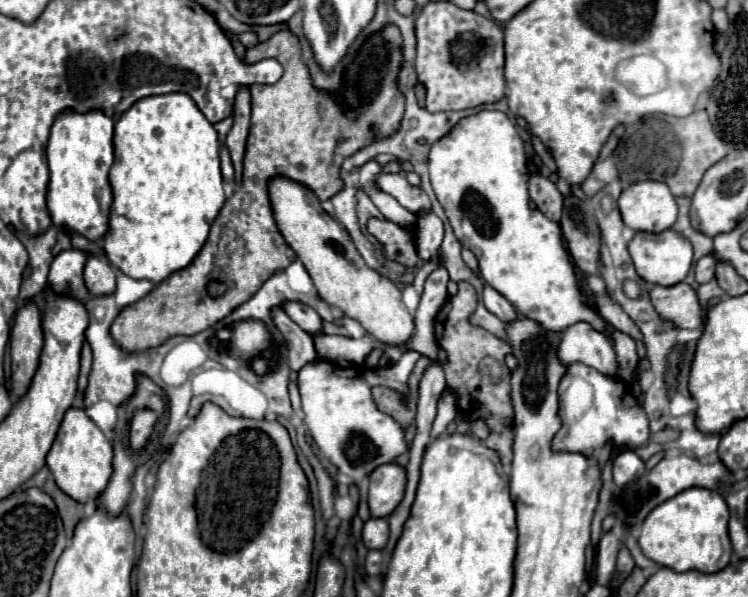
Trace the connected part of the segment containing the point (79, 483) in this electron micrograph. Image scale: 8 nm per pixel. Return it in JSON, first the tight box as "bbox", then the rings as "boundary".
{"bbox":[46,407,112,503],"boundary":[[[70,407],[64,413],[52,449],[46,455],[46,465],[50,467],[56,485],[72,499],[86,503],[88,497],[98,497],[112,475],[112,443],[104,437],[98,425],[86,415],[82,407]]]}

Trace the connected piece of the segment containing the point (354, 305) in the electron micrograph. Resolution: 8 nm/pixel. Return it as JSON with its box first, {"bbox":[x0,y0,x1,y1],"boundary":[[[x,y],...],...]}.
{"bbox":[268,175,414,343],"boundary":[[[278,175],[268,181],[268,193],[276,225],[310,273],[318,295],[332,307],[342,309],[346,317],[360,321],[366,333],[376,339],[382,339],[384,343],[406,343],[414,333],[414,319],[402,301],[402,291],[388,277],[366,265],[348,231],[322,209],[314,191]]]}

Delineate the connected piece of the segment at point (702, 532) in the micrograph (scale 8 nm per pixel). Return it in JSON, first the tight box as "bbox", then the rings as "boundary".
{"bbox":[640,487,732,573],"boundary":[[[690,487],[672,499],[654,507],[642,523],[640,547],[662,567],[674,571],[702,571],[716,573],[724,569],[732,555],[732,545],[728,537],[728,505],[718,491]]]}

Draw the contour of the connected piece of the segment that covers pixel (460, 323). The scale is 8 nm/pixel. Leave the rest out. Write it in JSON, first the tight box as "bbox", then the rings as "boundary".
{"bbox":[436,281,514,463],"boundary":[[[460,281],[458,283],[458,293],[454,297],[448,297],[448,301],[444,303],[442,311],[436,317],[436,339],[438,345],[448,353],[448,363],[444,365],[446,371],[446,385],[448,389],[456,391],[458,395],[458,411],[464,415],[466,421],[474,421],[474,419],[484,419],[490,427],[490,437],[484,441],[490,449],[498,451],[502,457],[502,463],[510,463],[512,461],[512,421],[514,421],[514,413],[512,413],[512,399],[510,399],[510,371],[504,369],[504,375],[500,379],[484,379],[478,373],[478,363],[490,355],[494,357],[498,363],[504,363],[504,357],[510,351],[510,345],[498,337],[494,337],[492,333],[488,333],[482,327],[472,325],[468,319],[474,313],[478,303],[476,291],[470,283]]]}

